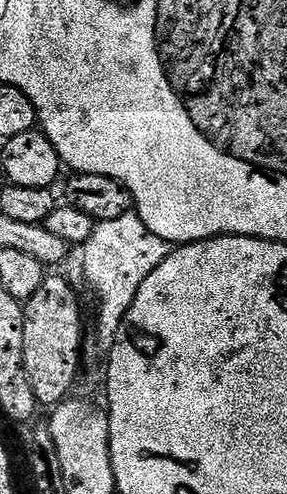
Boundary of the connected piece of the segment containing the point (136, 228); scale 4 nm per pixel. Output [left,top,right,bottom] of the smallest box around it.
[81,211,173,342]

